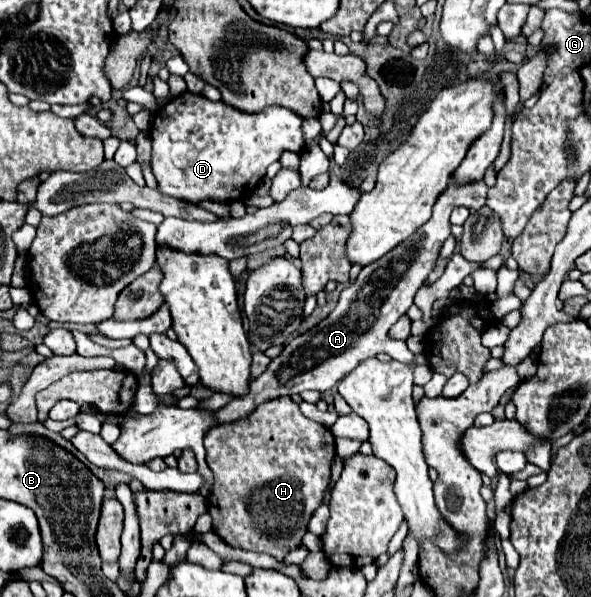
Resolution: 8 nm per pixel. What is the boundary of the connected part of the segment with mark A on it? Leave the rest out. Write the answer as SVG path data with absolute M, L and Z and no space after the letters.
M473 182L473 186L461 186L461 190L457 190L457 186L449 186L437 198L429 222L425 222L409 240L401 242L389 254L367 264L357 280L341 292L335 310L309 332L295 336L285 346L283 354L273 358L271 366L251 382L251 392L245 398L233 398L227 406L217 410L217 414L213 416L213 426L245 420L251 412L257 410L259 404L273 398L299 394L303 390L327 392L341 378L345 378L345 374L349 374L349 370L353 370L357 362L363 362L369 356L377 356L379 352L385 352L399 362L413 362L415 356L407 350L407 344L403 340L391 340L387 336L387 330L409 310L415 292L433 270L441 246L449 236L451 210L457 206L479 210L485 204L485 198L487 186L483 182Z

